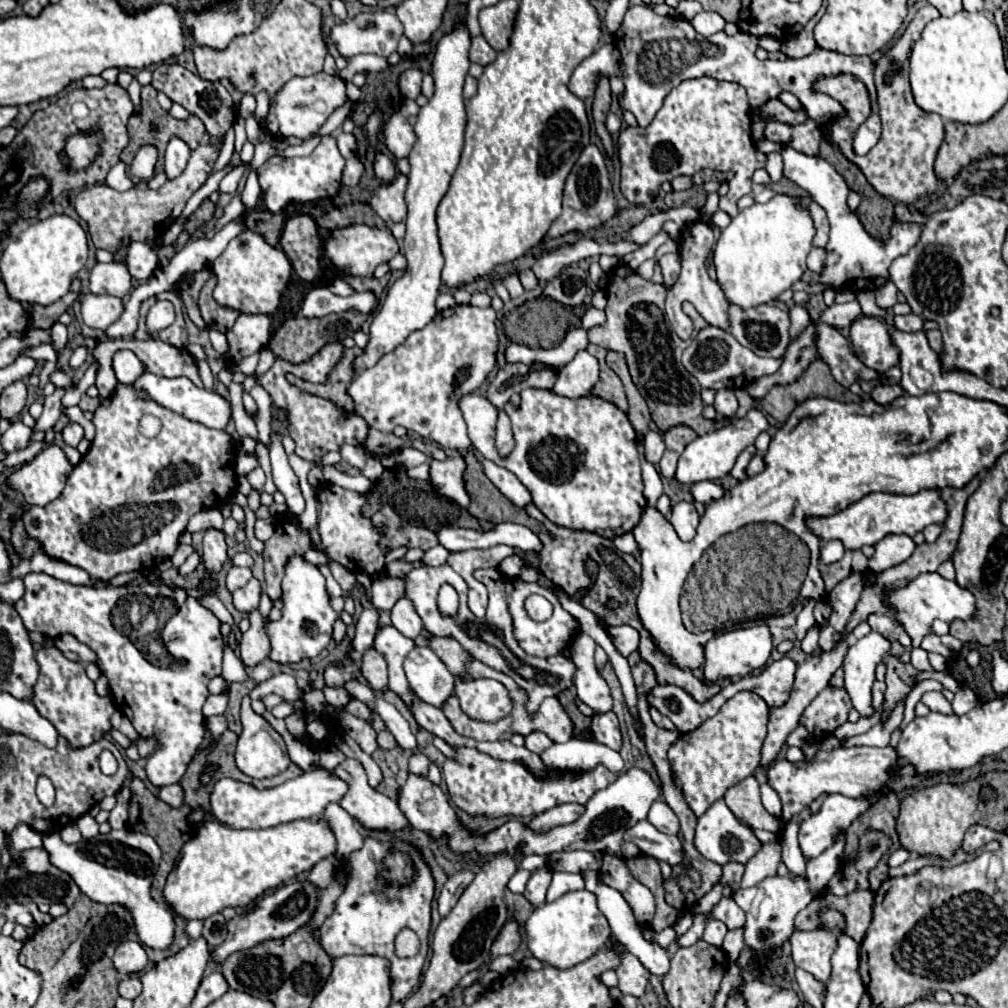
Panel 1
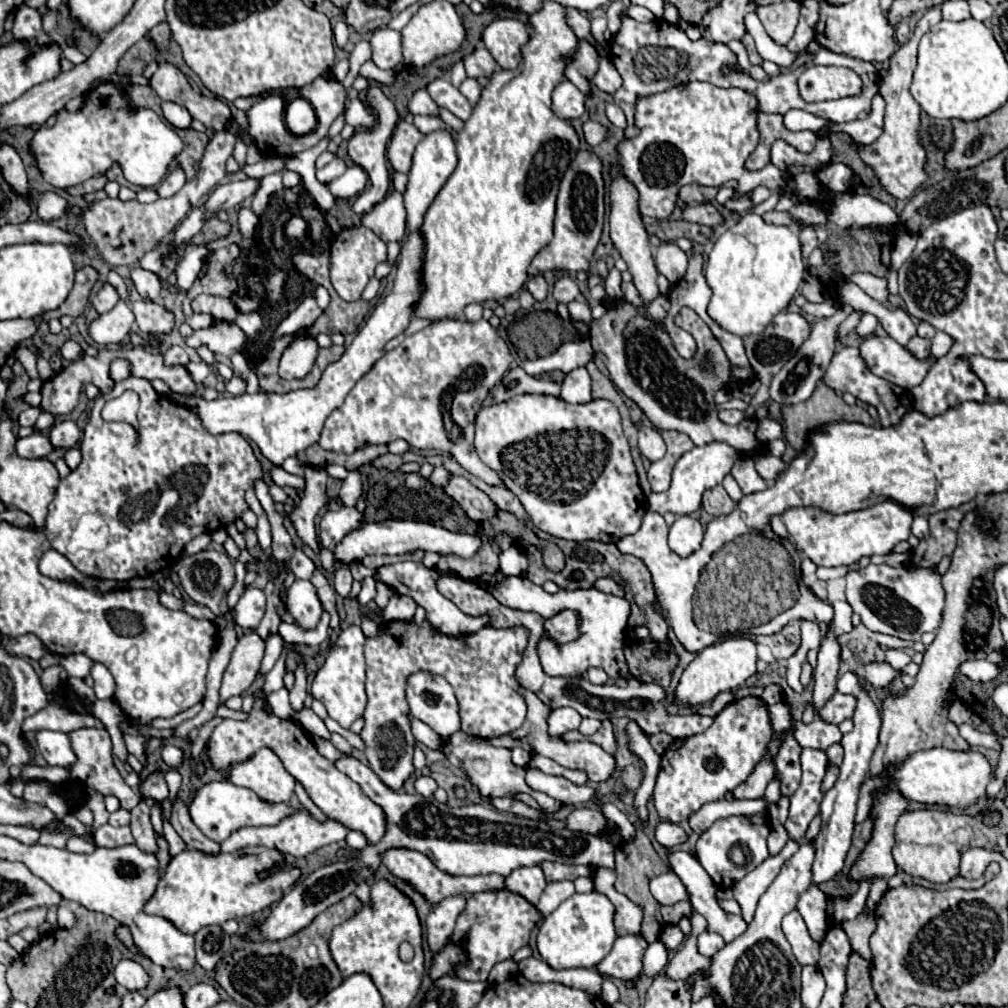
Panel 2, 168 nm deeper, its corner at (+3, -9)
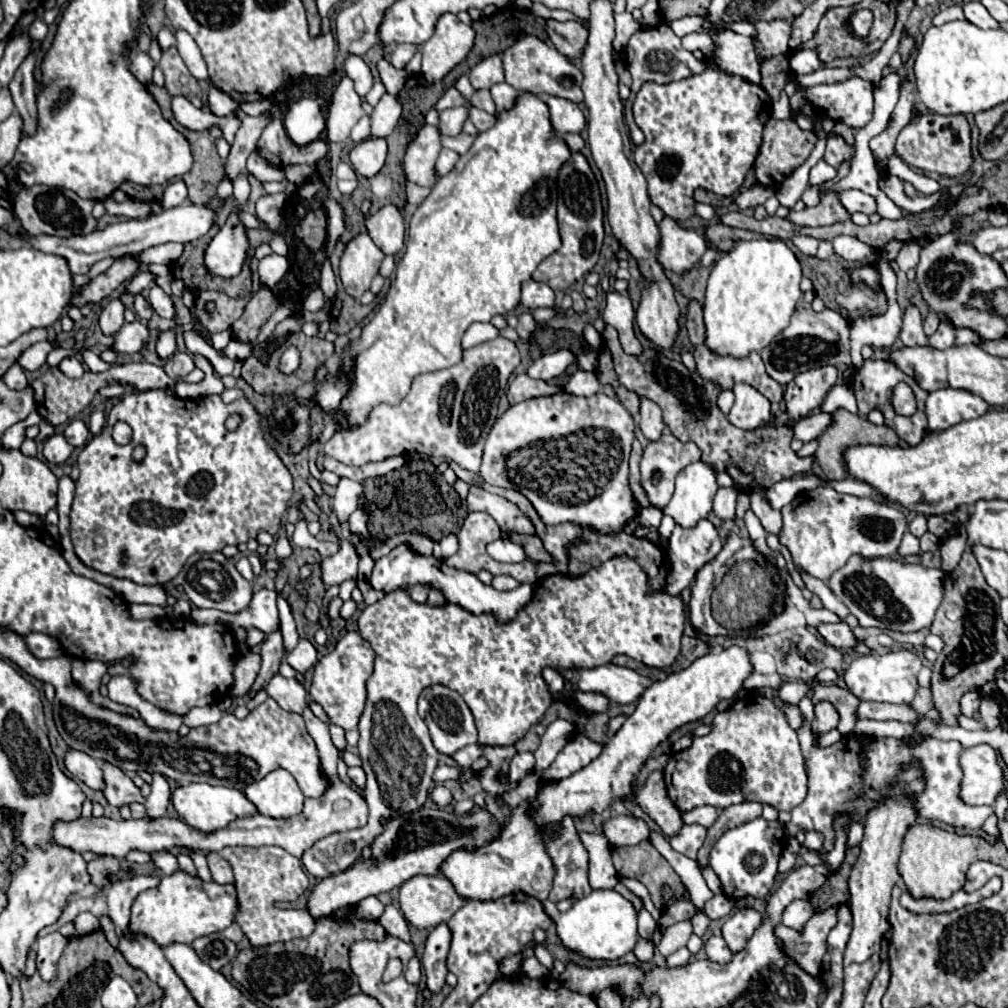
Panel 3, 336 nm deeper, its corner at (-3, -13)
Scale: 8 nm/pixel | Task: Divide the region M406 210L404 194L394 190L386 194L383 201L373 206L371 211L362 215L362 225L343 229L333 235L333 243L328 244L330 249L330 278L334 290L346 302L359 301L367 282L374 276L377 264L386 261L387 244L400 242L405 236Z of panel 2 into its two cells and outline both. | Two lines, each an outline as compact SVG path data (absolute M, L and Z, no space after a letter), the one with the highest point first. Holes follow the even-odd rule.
M397 190L386 194L383 201L362 215L362 225L371 229L385 243L400 242L407 225L404 194Z
M364 225L343 229L339 234L333 235L332 238L335 241L331 245L328 244L331 252L331 284L341 299L345 299L346 302L359 301L367 282L374 276L377 264L386 261L388 243L385 243Z

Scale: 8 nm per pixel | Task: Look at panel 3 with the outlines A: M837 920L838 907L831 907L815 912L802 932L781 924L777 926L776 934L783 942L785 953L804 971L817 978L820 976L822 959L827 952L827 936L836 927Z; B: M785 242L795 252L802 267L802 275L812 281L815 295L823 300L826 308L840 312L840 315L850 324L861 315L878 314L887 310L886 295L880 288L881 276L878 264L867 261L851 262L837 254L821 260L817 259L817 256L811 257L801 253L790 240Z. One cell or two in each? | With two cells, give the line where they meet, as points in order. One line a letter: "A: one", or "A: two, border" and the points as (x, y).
A: one
B: two, border (871, 263), (853, 268), (850, 278), (879, 288)

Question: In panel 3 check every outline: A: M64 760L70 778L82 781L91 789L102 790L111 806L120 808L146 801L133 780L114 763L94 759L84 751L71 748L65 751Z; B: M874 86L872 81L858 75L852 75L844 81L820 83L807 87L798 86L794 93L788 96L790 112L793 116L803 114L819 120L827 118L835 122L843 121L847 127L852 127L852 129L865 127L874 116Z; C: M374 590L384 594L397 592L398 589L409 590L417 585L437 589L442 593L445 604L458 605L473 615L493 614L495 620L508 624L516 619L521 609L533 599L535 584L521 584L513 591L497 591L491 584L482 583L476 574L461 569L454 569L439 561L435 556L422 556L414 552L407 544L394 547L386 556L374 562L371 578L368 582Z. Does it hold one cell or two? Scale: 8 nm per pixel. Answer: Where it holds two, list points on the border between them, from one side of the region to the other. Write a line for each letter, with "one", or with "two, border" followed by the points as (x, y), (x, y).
A: two, border (100, 760), (101, 780), (103, 782), (102, 790)
B: one
C: one

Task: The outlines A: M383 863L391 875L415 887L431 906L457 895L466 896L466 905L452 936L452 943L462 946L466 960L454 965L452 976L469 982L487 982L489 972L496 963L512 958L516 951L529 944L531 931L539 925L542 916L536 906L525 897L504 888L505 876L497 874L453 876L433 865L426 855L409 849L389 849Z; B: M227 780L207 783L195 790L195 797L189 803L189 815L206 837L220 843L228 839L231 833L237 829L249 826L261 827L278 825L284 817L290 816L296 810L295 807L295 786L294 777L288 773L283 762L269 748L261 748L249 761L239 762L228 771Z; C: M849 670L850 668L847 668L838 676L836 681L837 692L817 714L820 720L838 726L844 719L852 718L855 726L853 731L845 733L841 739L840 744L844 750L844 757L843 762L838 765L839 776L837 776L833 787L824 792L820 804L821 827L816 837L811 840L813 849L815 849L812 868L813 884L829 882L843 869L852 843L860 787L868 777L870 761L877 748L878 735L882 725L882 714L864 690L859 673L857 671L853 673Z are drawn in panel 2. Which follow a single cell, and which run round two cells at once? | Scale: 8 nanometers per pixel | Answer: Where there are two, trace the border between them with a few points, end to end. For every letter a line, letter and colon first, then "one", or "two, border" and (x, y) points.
A: two, border (503, 888), (473, 892), (467, 897)
B: two, border (227, 779), (239, 786), (250, 788), (262, 800), (267, 802), (284, 802), (294, 805)
C: two, border (837, 692), (850, 693), (855, 698), (856, 704), (852, 717)

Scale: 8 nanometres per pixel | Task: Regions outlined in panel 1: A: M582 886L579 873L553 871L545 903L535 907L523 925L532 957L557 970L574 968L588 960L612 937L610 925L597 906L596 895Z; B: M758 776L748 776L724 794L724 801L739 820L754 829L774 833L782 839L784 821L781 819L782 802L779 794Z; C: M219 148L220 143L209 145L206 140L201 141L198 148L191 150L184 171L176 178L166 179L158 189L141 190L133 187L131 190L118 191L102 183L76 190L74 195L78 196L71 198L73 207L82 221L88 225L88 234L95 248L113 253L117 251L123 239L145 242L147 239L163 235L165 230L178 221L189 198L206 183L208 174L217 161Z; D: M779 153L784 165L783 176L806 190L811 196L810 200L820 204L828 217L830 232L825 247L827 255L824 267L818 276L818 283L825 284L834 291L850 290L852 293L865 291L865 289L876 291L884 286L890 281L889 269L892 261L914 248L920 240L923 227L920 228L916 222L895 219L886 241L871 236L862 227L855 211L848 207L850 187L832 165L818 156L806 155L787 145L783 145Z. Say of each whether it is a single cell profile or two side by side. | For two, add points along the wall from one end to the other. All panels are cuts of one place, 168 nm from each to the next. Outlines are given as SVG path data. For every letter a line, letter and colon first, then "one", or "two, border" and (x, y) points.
A: two, border (582, 887), (574, 891), (568, 891), (556, 899), (545, 902)
B: two, border (761, 782), (759, 786), (761, 804), (772, 816), (780, 819)
C: one
D: one

